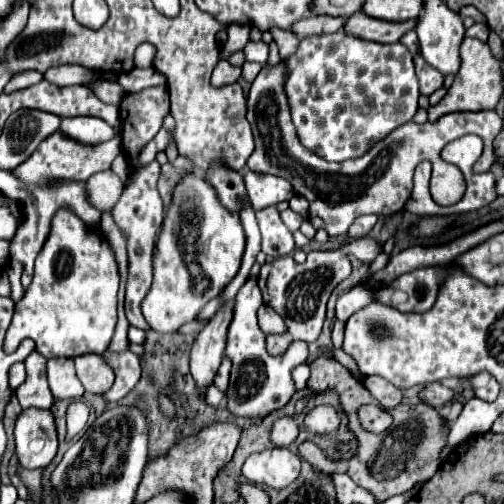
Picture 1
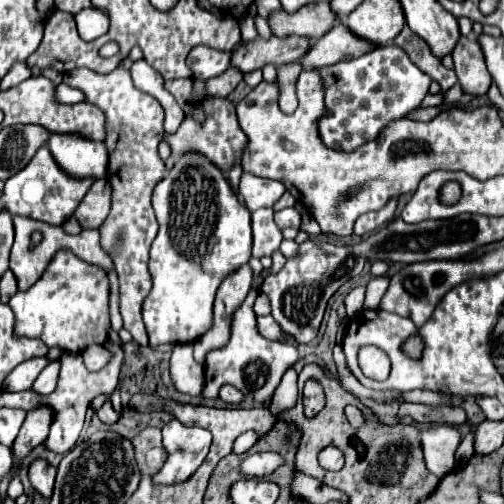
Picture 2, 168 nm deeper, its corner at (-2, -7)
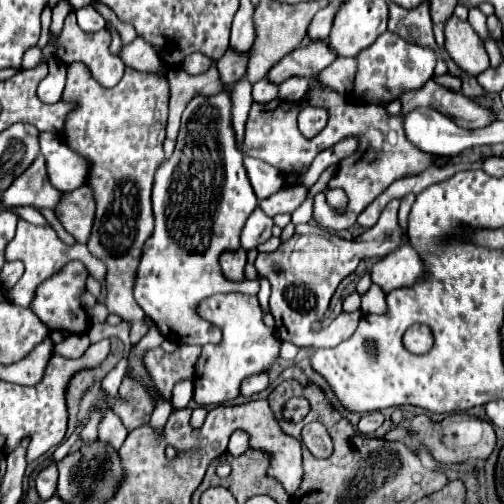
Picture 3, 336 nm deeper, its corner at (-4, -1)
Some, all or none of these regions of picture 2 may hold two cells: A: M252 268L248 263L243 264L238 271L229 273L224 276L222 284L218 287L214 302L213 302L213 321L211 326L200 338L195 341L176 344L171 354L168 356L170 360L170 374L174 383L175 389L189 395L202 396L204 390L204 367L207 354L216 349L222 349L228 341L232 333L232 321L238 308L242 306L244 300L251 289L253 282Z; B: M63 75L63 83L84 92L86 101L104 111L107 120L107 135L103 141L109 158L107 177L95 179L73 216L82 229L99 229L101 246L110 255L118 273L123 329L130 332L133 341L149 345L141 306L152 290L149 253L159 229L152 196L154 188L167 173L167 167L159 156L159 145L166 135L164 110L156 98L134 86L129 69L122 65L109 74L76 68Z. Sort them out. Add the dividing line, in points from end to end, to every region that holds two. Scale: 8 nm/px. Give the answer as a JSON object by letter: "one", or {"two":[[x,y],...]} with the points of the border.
{"A":{"two":[[194,341],[192,356],[203,368]]},"B":{"two":[[107,177],[111,192],[110,209],[107,216],[98,226],[99,228]]}}

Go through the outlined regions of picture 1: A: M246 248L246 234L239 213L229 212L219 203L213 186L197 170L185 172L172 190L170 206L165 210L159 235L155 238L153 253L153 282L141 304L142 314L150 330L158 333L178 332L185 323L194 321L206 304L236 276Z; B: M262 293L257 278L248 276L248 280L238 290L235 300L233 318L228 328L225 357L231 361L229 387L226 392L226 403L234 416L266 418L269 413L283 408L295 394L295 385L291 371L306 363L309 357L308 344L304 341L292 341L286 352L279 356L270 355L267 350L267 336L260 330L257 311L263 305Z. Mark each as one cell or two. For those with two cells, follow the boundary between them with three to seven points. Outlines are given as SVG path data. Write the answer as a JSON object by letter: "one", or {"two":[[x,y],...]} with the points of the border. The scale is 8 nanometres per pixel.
{"A":"one","B":"one"}

